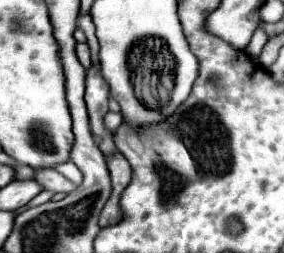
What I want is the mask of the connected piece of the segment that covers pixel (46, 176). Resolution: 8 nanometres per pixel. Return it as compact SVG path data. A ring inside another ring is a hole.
M40 169L40 171L34 175L34 179L36 179L38 183L42 183L44 189L50 189L50 191L54 191L54 193L58 193L58 191L62 191L62 193L72 193L72 191L76 189L76 185L74 185L72 181L68 181L66 177L62 177L56 169Z

